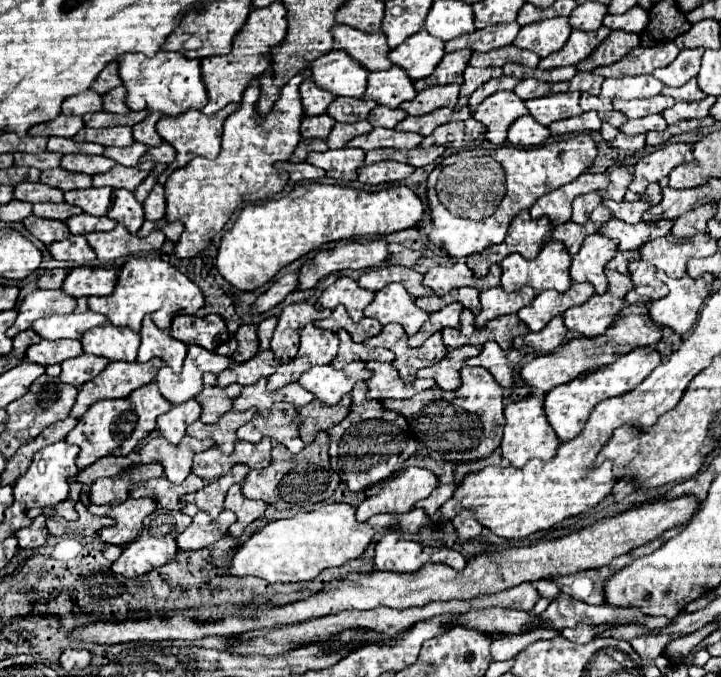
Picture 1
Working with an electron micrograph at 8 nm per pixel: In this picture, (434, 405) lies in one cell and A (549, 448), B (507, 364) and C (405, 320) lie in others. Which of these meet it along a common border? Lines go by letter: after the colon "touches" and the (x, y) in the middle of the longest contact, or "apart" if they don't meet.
A: touches (503, 427)
B: touches (489, 374)
C: apart

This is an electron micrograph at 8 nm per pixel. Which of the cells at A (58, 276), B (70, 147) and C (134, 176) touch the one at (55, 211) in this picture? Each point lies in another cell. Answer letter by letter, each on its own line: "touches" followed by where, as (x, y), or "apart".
A: apart
B: apart
C: apart

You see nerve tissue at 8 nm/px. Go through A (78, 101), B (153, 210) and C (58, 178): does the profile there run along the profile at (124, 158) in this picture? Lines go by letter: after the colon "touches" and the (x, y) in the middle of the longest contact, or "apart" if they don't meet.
A: apart
B: apart
C: apart

